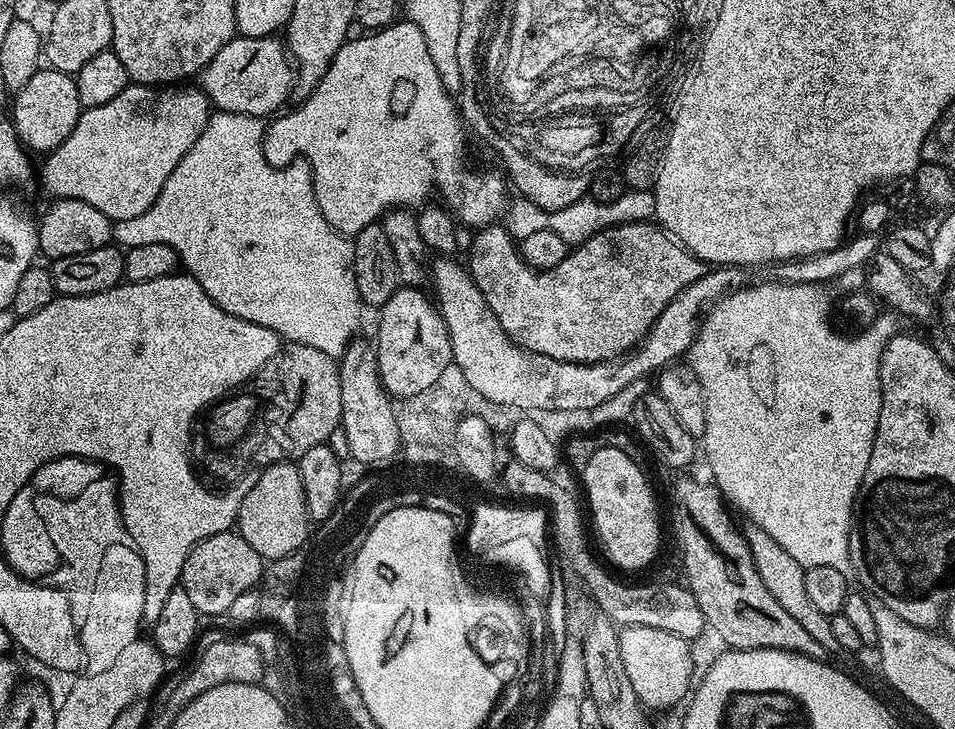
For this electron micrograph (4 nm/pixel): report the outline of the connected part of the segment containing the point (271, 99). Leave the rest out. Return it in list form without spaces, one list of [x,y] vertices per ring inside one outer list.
[[[239,34],[232,37],[214,58],[199,73],[198,84],[203,92],[208,95],[208,103],[213,109],[222,112],[233,112],[234,114],[250,114],[268,118],[271,112],[276,112],[291,97],[294,92],[294,64],[290,59],[290,53],[283,39],[275,35],[270,36],[241,36]]]

